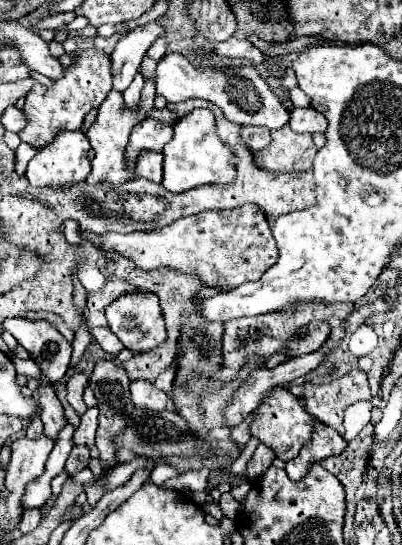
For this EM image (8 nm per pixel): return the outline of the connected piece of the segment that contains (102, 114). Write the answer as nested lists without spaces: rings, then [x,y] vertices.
[[[145,82],[145,88],[141,90],[141,102],[139,102],[139,110],[141,112],[133,112],[125,100],[123,94],[117,90],[111,90],[105,98],[105,102],[99,106],[97,110],[97,118],[95,122],[87,128],[87,138],[91,142],[91,148],[95,150],[95,156],[91,160],[91,174],[87,176],[89,184],[97,184],[97,182],[111,182],[113,186],[119,186],[121,182],[129,180],[133,176],[133,164],[127,162],[125,158],[125,150],[129,144],[129,132],[131,128],[143,120],[151,110],[153,110],[153,100],[155,100],[157,92],[155,92],[155,84],[153,82]]]

